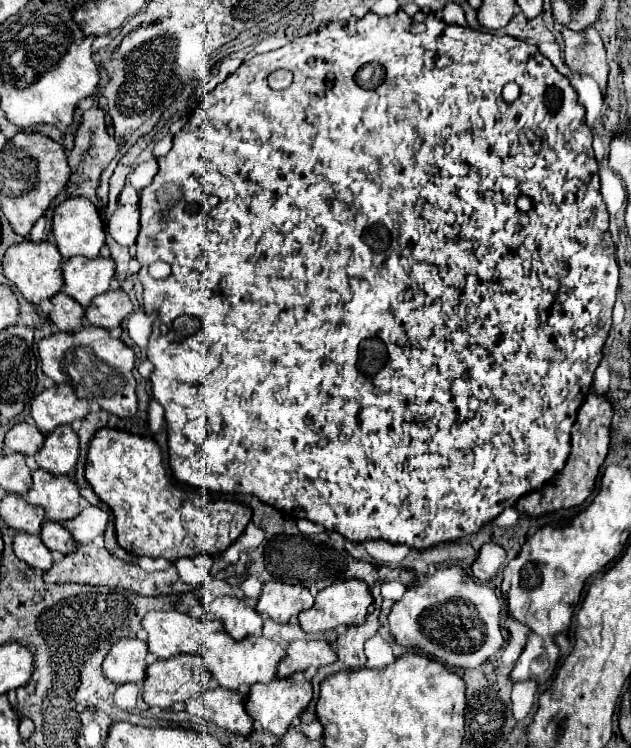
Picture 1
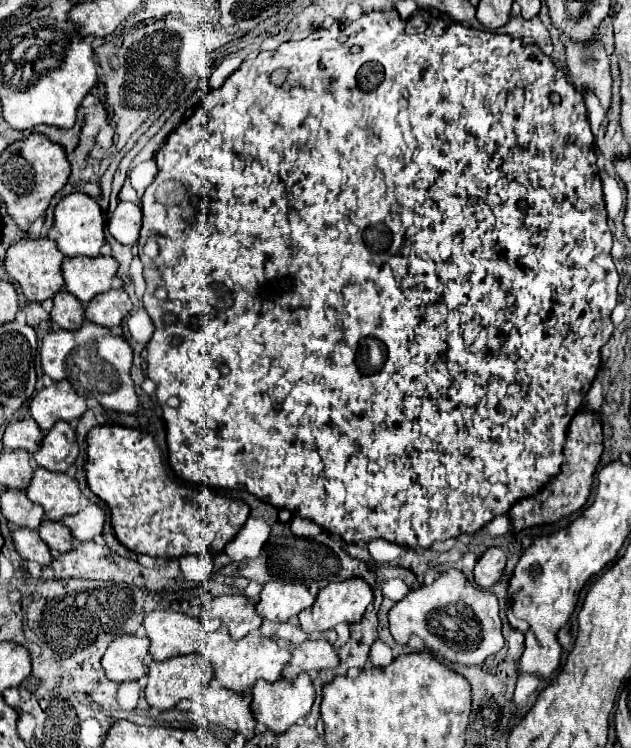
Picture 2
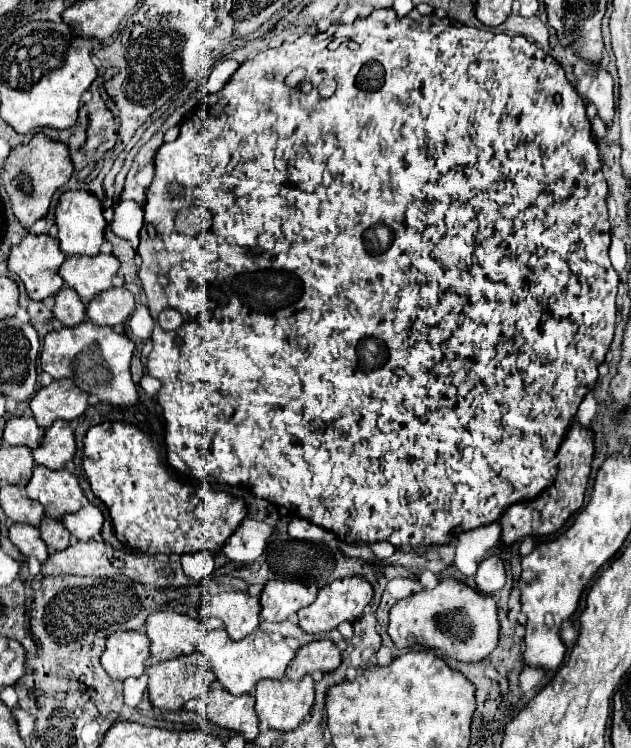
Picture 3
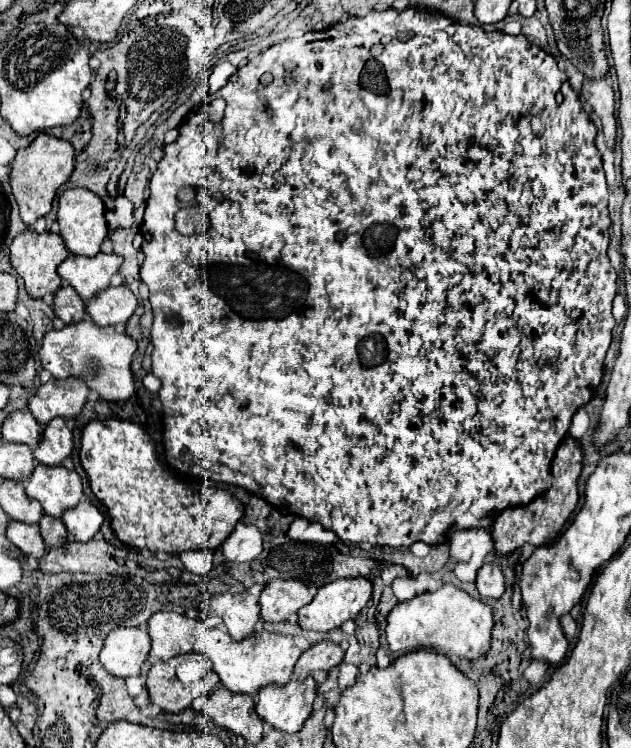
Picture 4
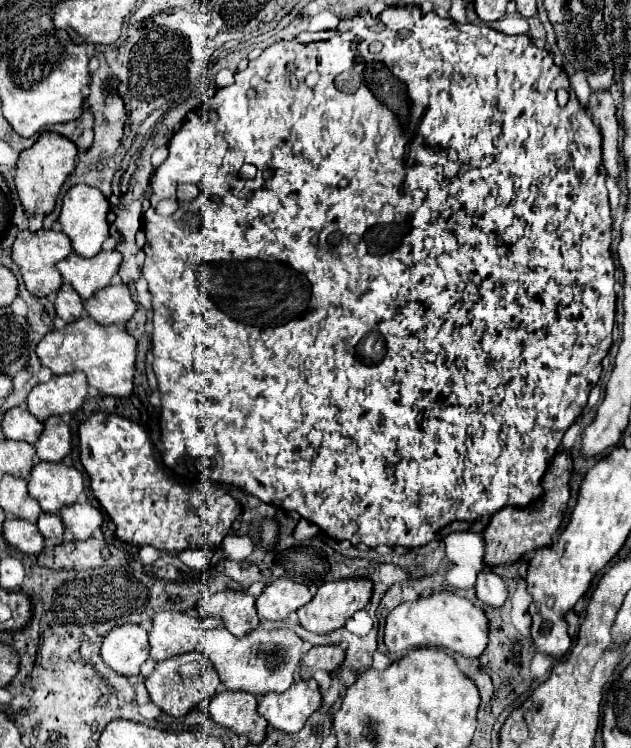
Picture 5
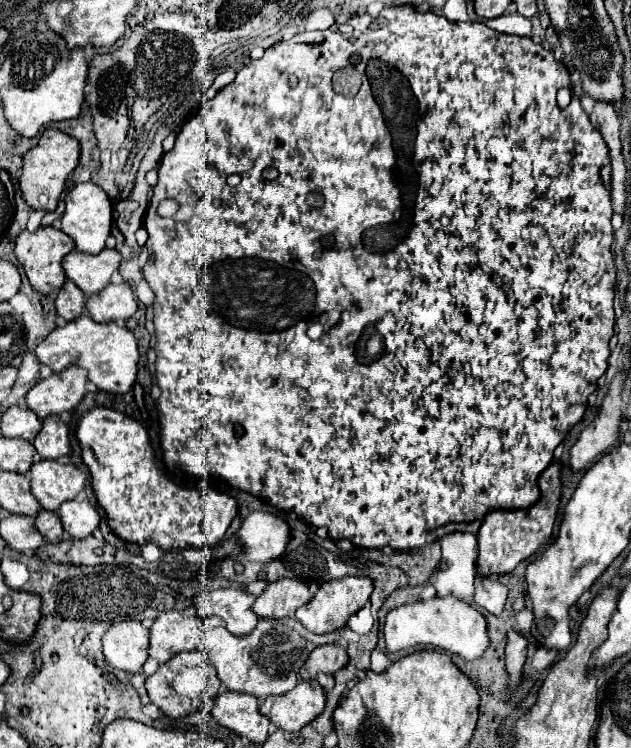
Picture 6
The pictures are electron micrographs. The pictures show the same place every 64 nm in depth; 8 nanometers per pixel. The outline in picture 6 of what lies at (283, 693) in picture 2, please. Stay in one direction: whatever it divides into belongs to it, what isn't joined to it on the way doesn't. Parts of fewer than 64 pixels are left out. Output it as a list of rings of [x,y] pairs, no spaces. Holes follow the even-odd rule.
[[[304,680],[292,692],[268,696],[260,704],[260,714],[286,732],[298,732],[324,710],[324,702],[322,686],[316,680]]]

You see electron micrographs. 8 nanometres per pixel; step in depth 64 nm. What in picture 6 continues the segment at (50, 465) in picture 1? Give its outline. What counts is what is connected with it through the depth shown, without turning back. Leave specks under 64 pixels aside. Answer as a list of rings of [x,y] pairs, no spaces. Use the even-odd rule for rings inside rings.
[[[52,414],[42,422],[42,430],[32,444],[40,454],[40,458],[56,460],[60,456],[66,456],[70,452],[68,426],[60,420],[60,416]]]

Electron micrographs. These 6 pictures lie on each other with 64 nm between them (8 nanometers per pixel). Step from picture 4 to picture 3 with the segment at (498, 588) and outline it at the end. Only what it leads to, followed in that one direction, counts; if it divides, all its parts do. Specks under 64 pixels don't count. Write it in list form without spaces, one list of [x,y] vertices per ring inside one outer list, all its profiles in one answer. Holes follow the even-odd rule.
[[[496,554],[484,558],[478,564],[478,572],[476,572],[476,586],[480,592],[484,594],[494,594],[504,586],[506,580],[506,572],[504,572],[504,560]],[[450,576],[438,582],[432,590],[416,592],[390,608],[388,634],[398,648],[406,648],[410,638],[416,638],[424,648],[434,648],[444,656],[460,662],[480,662],[498,646],[500,620],[492,596],[484,596],[466,582]]]

